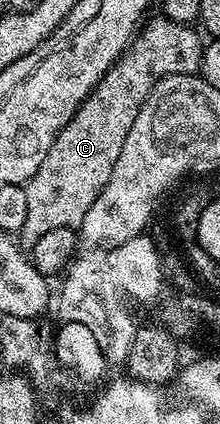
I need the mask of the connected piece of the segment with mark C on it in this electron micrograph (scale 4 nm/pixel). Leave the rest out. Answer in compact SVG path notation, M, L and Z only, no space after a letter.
M159 17L148 23L135 34L125 53L94 86L94 91L83 101L78 112L68 121L68 125L64 125L62 132L54 136L52 149L48 149L40 169L36 169L34 176L25 183L28 217L24 217L24 225L20 232L20 243L23 248L32 249L36 241L40 241L44 233L48 233L48 229L81 228L84 213L92 209L92 201L96 201L104 185L108 185L108 177L112 177L112 165L116 165L116 157L120 157L120 149L124 149L124 137L128 137L128 129L132 129L134 115L140 113L154 84L165 75L192 75L201 68L204 39L201 34L198 36L194 32L195 28L191 24L177 23L165 17Z

